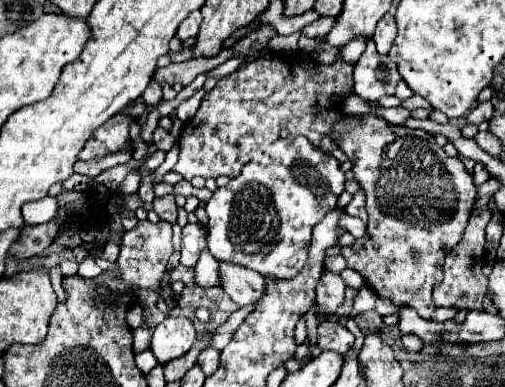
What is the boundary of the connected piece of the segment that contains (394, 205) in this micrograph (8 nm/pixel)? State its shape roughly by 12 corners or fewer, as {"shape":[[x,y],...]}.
{"shape":[[347,114],[331,136],[365,190],[341,252],[429,320],[477,194],[431,134]]}

